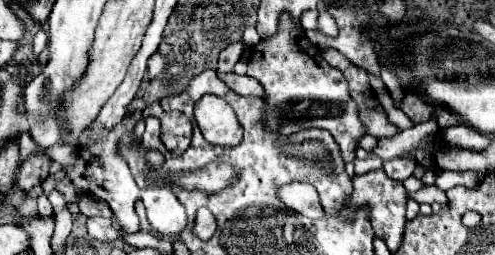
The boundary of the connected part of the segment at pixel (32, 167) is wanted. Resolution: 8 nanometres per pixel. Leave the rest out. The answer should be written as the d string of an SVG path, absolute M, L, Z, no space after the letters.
M32 155L22 167L16 171L16 185L22 191L28 191L34 185L40 185L48 177L48 167L52 161L44 159L42 155Z

